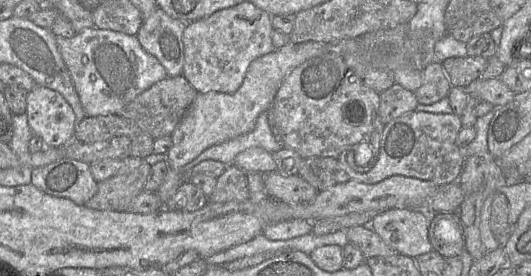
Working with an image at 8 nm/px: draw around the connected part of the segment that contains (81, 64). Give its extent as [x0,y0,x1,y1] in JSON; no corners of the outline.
[55,27,168,116]

